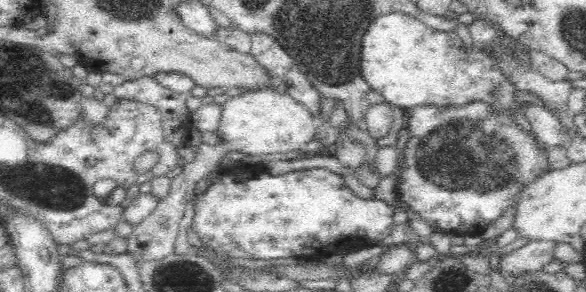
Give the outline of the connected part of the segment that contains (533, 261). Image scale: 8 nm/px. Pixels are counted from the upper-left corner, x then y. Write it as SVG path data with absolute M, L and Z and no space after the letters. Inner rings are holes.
M536 240L530 241L526 246L514 250L502 258L500 270L502 275L507 273L540 270L556 259L556 250L560 242L558 240Z

